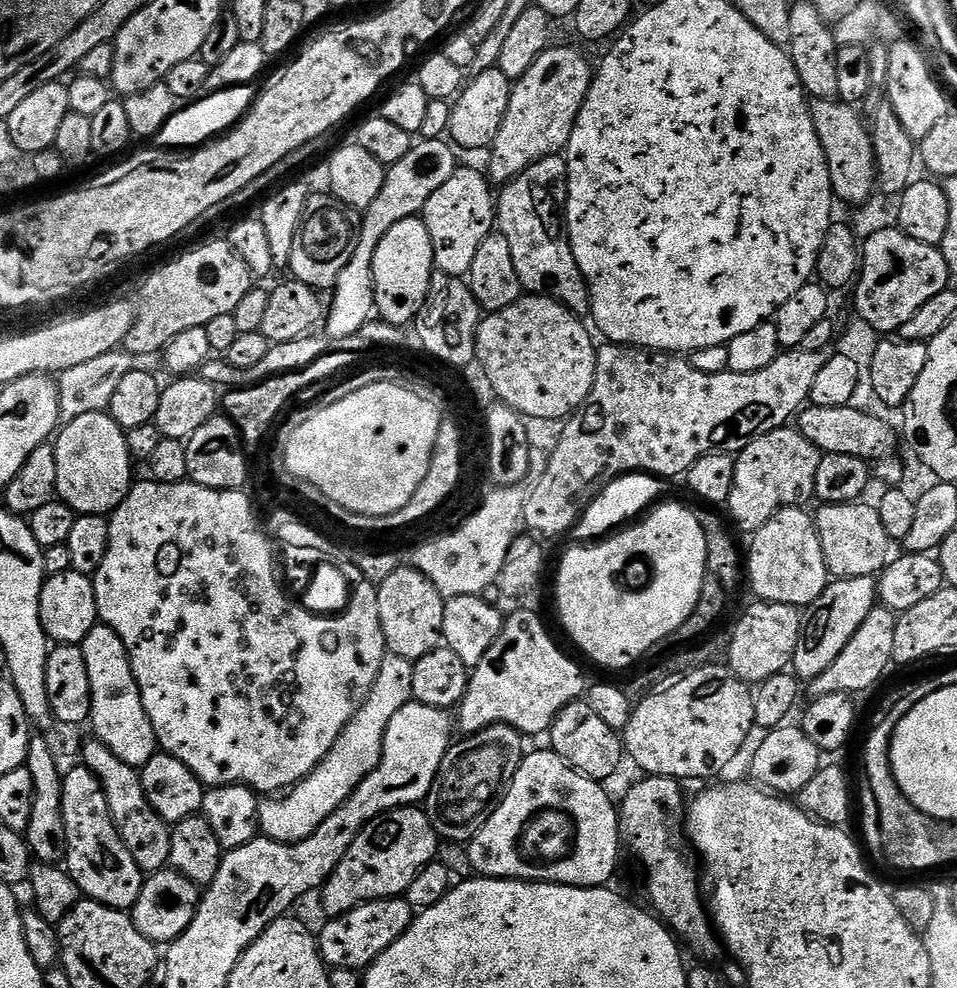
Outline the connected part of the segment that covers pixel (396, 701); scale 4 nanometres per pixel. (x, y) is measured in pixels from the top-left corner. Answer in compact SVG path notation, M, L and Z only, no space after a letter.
M391 654L385 655L382 670L367 702L342 730L330 754L326 754L323 762L283 798L268 798L261 803L260 832L263 835L269 840L281 840L283 844L295 844L304 840L314 834L314 830L318 830L318 826L322 826L322 822L334 814L334 810L341 808L356 787L380 765L386 726L390 726L390 718L394 718L394 714L398 714L398 710L402 710L402 706L412 700L412 666L413 661Z

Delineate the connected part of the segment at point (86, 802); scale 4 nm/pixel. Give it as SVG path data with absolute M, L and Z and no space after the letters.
M77 766L63 773L62 814L68 839L66 870L87 899L111 908L130 910L136 905L146 879L130 850L126 850L100 780L93 772Z

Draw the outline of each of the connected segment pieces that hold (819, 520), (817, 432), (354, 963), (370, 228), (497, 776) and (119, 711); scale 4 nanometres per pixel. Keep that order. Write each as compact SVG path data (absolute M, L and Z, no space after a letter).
M864 503L826 504L819 509L820 513L815 513L816 529L818 530L818 538L822 542L822 554L828 567L829 577L845 580L846 578L876 576L883 572L889 563L888 547L890 547L890 541L886 534L886 526L882 526L879 507L872 505L871 508L870 505Z
M808 406L799 413L798 431L824 454L850 454L869 462L880 462L893 455L896 436L884 420L859 412L856 406L818 408Z
M393 898L390 900L368 900L359 904L341 916L331 917L321 932L318 932L320 956L329 969L350 968L367 969L380 955L387 950L412 925L414 910L408 905L407 899Z
M421 139L413 143L412 149L385 171L382 190L378 190L378 198L370 202L368 208L363 209L364 221L359 221L356 233L356 245L350 262L338 274L336 286L331 293L332 308L327 309L326 325L328 332L336 340L344 340L347 336L355 337L364 325L373 319L376 307L376 291L372 285L374 278L374 250L378 250L378 242L386 238L386 230L402 218L423 213L426 202L446 178L455 174L458 167L456 161L457 149L447 139Z
M492 724L489 728L481 728L479 732L473 732L460 739L449 747L446 758L442 758L442 766L434 778L434 786L426 801L430 822L437 837L444 842L467 842L478 834L478 830L482 830L482 826L486 826L490 814L494 814L494 810L508 792L510 782L526 755L525 737L517 728L511 728L508 724Z
M102 623L86 634L83 642L86 670L90 674L90 690L92 691L92 715L90 725L95 739L104 744L131 768L143 770L146 762L154 758L158 751L154 726L142 706L142 694L138 690L138 682L134 678L134 670L130 666L130 658L122 638L112 628Z

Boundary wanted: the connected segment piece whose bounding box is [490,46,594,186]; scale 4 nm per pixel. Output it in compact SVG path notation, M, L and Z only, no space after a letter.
M550 46L534 66L526 70L523 78L513 83L506 118L502 118L502 126L490 149L493 156L490 176L497 185L507 184L534 162L547 156L559 156L567 149L593 75L593 65L588 65L587 58L578 49Z

